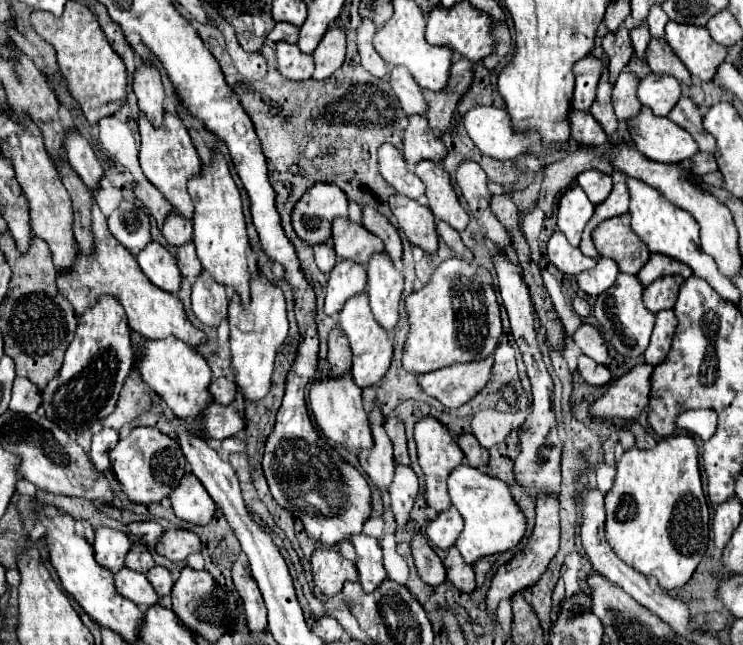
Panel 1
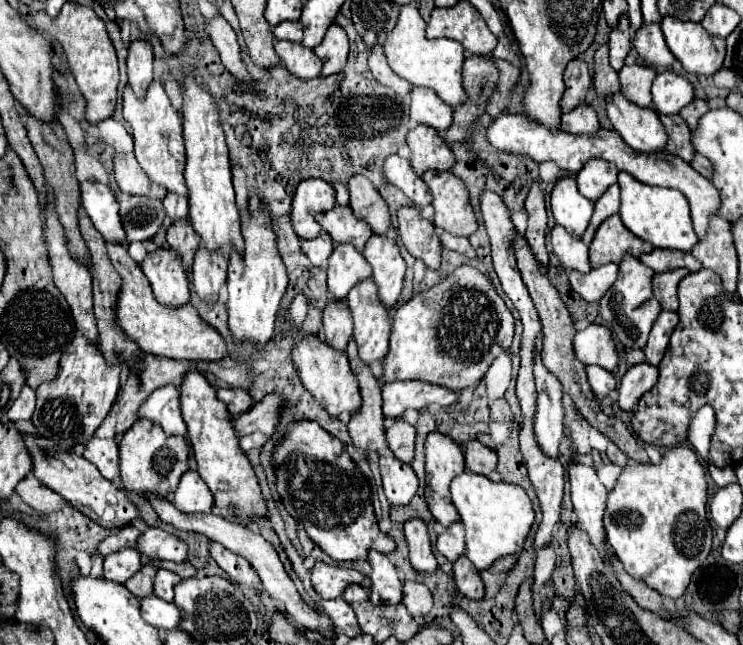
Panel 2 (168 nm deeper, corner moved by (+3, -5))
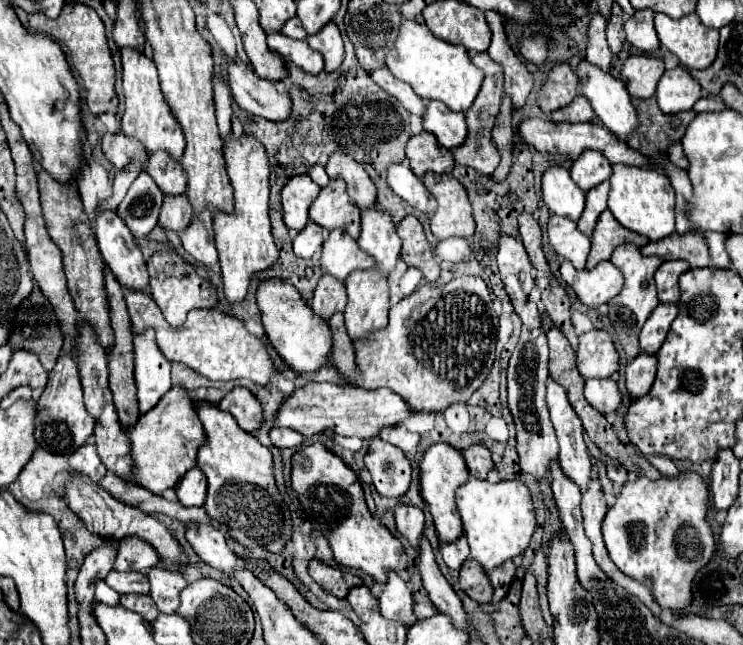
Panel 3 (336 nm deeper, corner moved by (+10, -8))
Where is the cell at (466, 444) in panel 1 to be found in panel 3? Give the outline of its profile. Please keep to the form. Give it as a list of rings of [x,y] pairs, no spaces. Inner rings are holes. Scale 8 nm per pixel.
[[[470,446],[462,452],[462,456],[466,460],[470,476],[474,476],[474,478],[486,478],[486,474],[494,468],[490,450],[484,446]]]

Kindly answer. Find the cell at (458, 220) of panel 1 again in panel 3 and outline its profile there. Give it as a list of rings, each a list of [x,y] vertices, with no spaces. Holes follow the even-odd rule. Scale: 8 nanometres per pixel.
[[[432,172],[424,176],[424,186],[438,200],[438,208],[430,218],[432,234],[438,240],[450,236],[470,238],[474,234],[474,218],[464,186],[454,176]]]

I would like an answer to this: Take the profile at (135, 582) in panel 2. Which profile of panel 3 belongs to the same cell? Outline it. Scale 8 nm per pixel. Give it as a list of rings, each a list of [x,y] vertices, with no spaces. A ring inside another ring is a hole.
[[[120,596],[120,604],[128,610],[134,610],[144,616],[144,620],[152,622],[158,616],[158,608],[150,596]]]

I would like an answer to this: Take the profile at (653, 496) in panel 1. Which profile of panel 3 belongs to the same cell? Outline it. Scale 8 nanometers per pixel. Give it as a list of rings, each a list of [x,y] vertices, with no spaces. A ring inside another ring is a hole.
[[[684,470],[680,476],[660,476],[658,480],[648,480],[648,478],[636,478],[634,482],[626,482],[622,492],[618,494],[616,498],[616,504],[608,510],[604,522],[602,522],[602,534],[604,534],[604,542],[606,542],[606,548],[608,548],[608,554],[612,558],[612,562],[630,578],[634,580],[644,580],[646,576],[652,578],[652,594],[654,598],[658,600],[658,604],[662,608],[668,608],[668,610],[682,610],[690,604],[690,598],[692,598],[692,580],[696,576],[696,572],[708,564],[708,560],[712,558],[712,552],[714,552],[714,536],[712,536],[712,530],[706,522],[706,508],[708,508],[708,488],[704,484],[704,480],[700,478],[698,472],[692,472],[692,470]]]

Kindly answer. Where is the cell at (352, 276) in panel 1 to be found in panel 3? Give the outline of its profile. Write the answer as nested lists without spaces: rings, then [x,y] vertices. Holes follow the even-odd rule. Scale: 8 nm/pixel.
[[[332,230],[322,246],[322,272],[344,282],[354,270],[374,268],[372,256],[364,254],[344,230]]]

